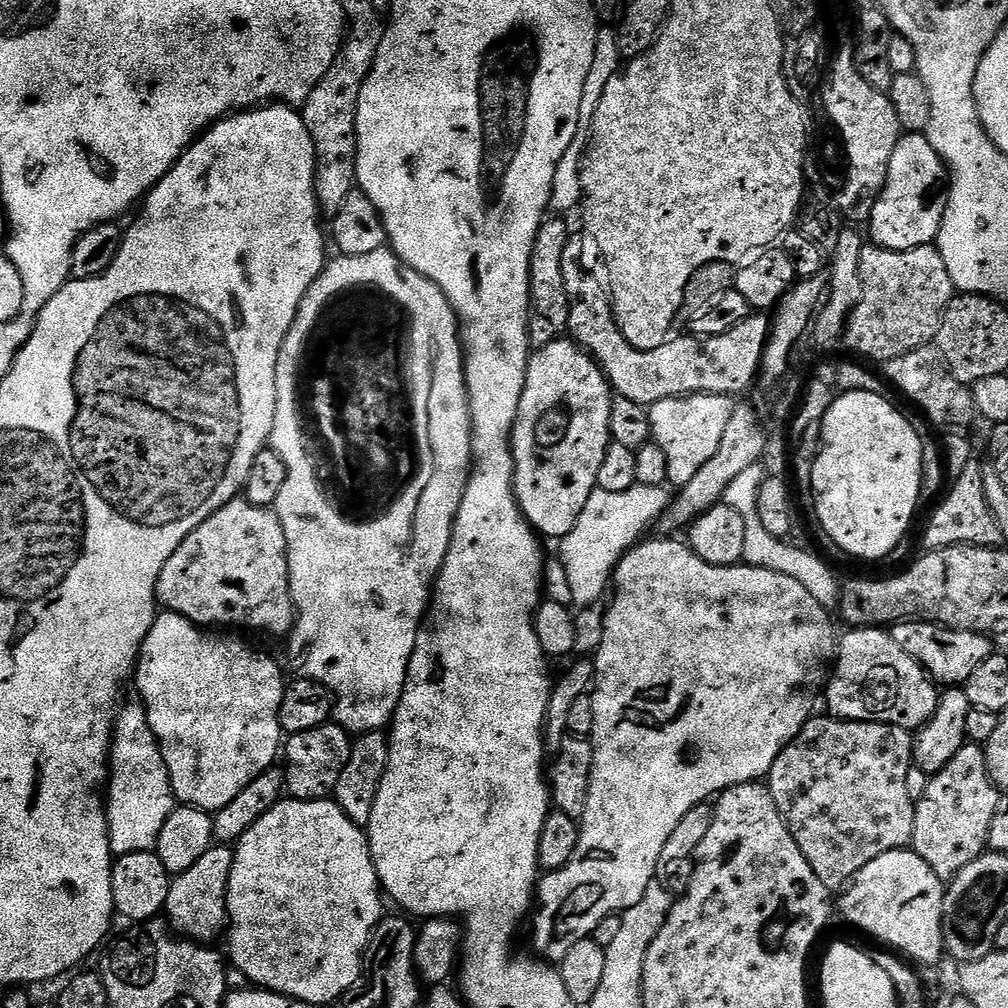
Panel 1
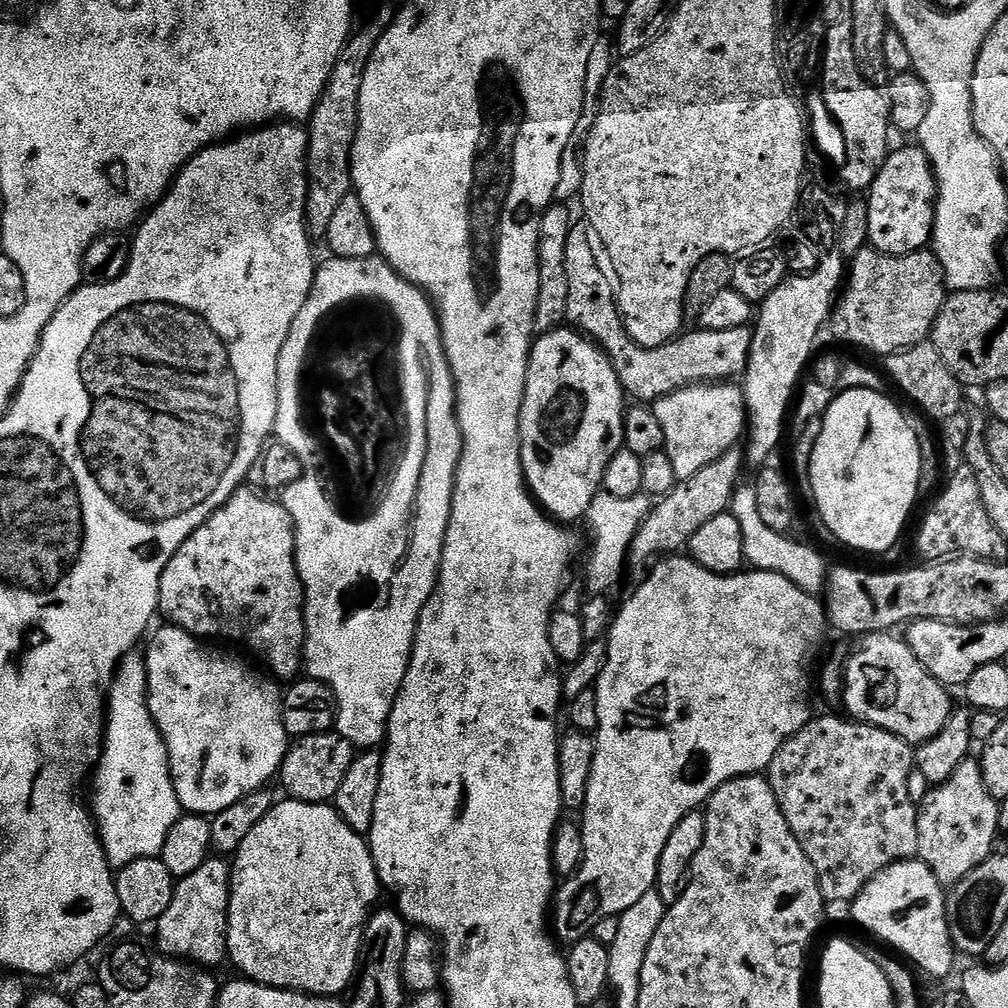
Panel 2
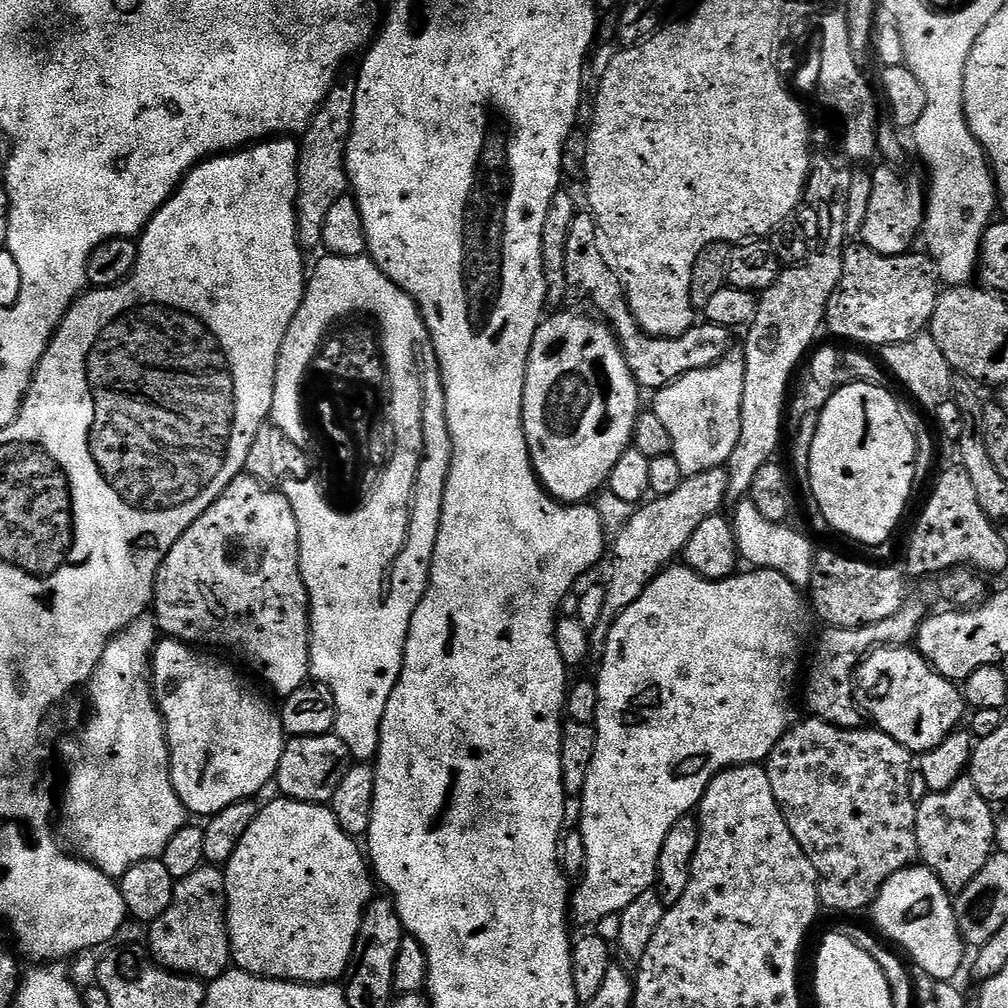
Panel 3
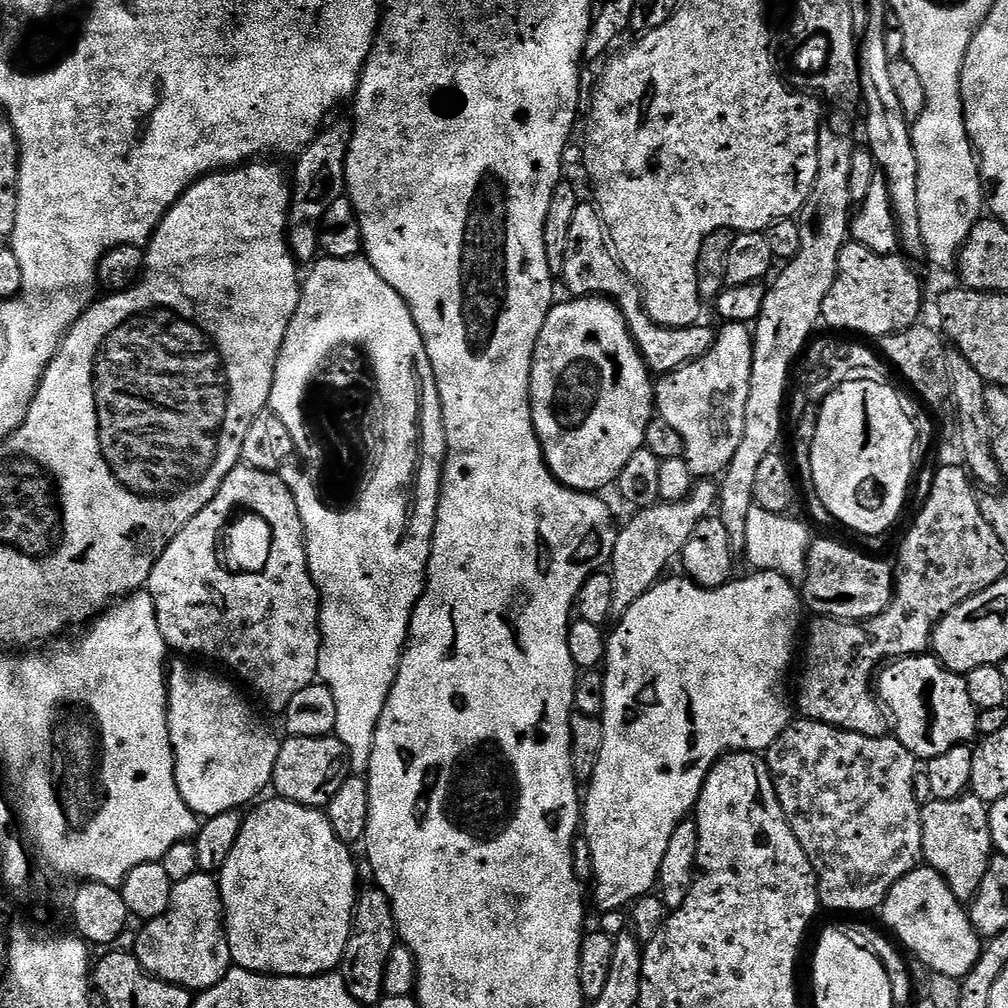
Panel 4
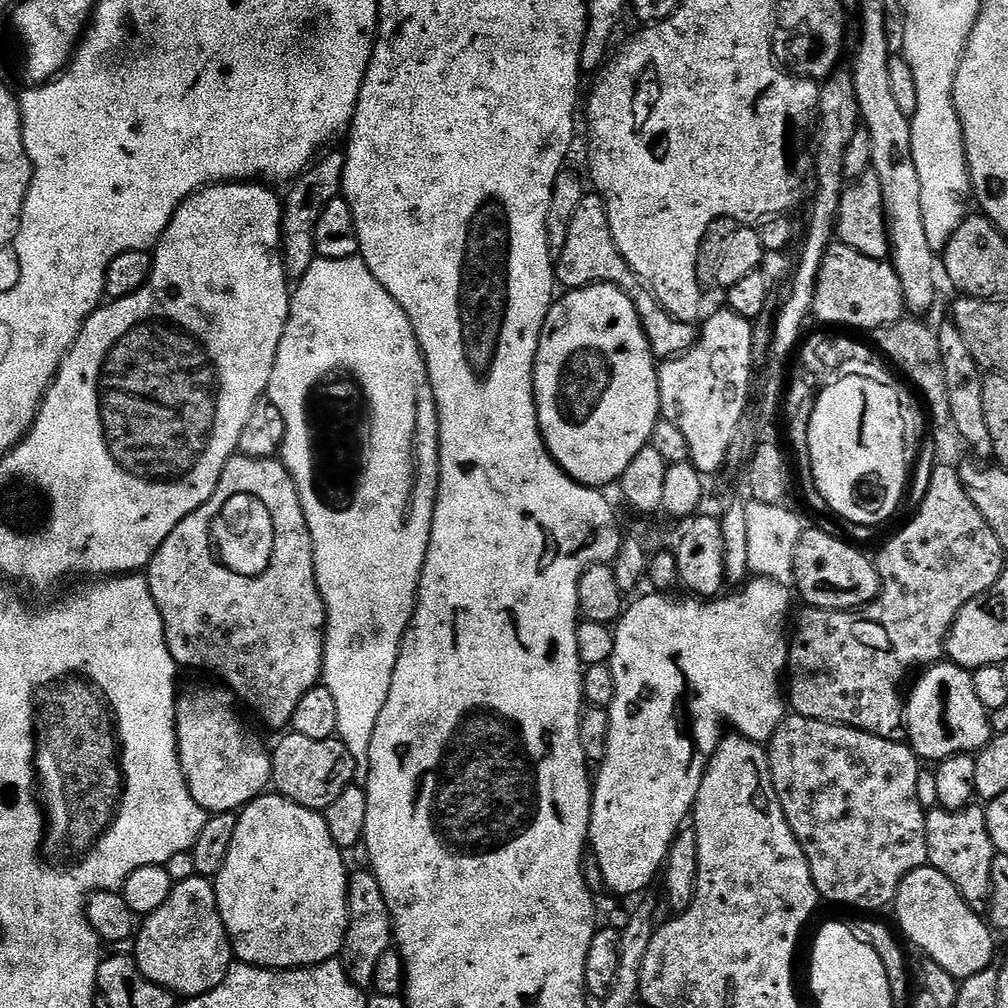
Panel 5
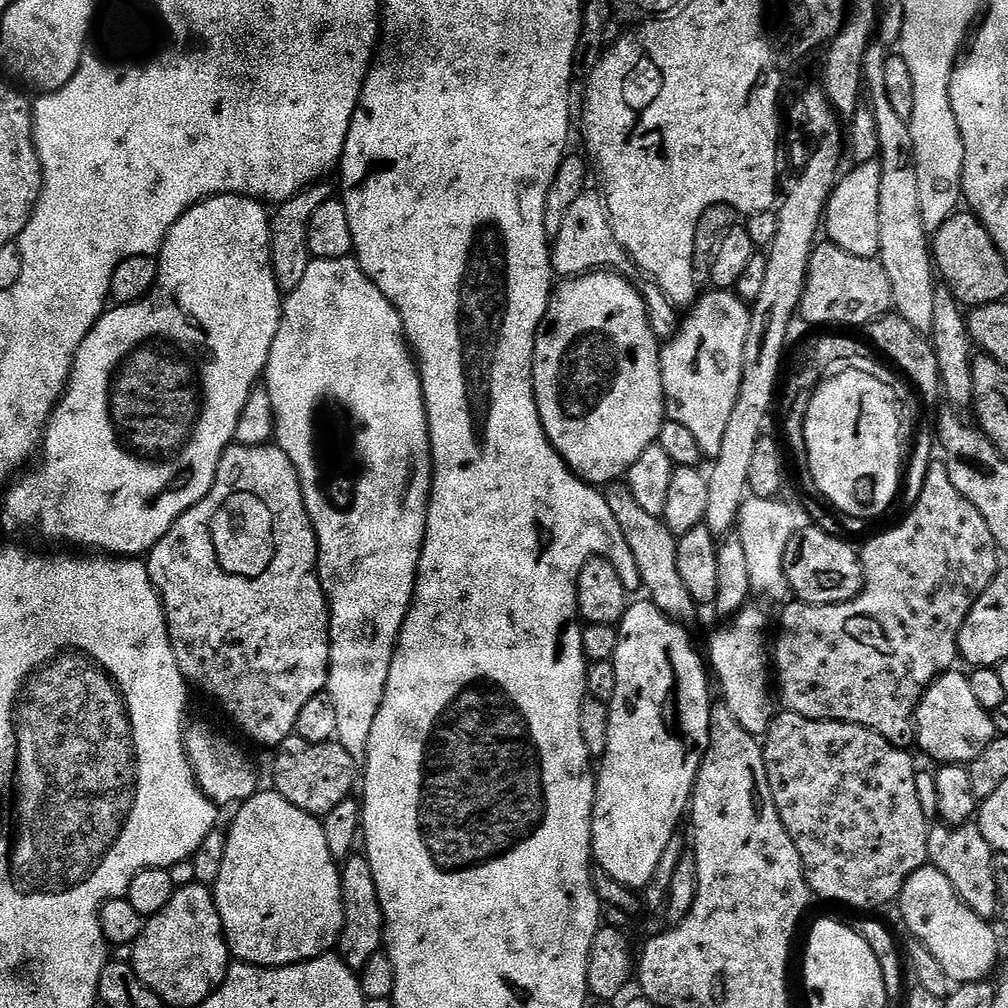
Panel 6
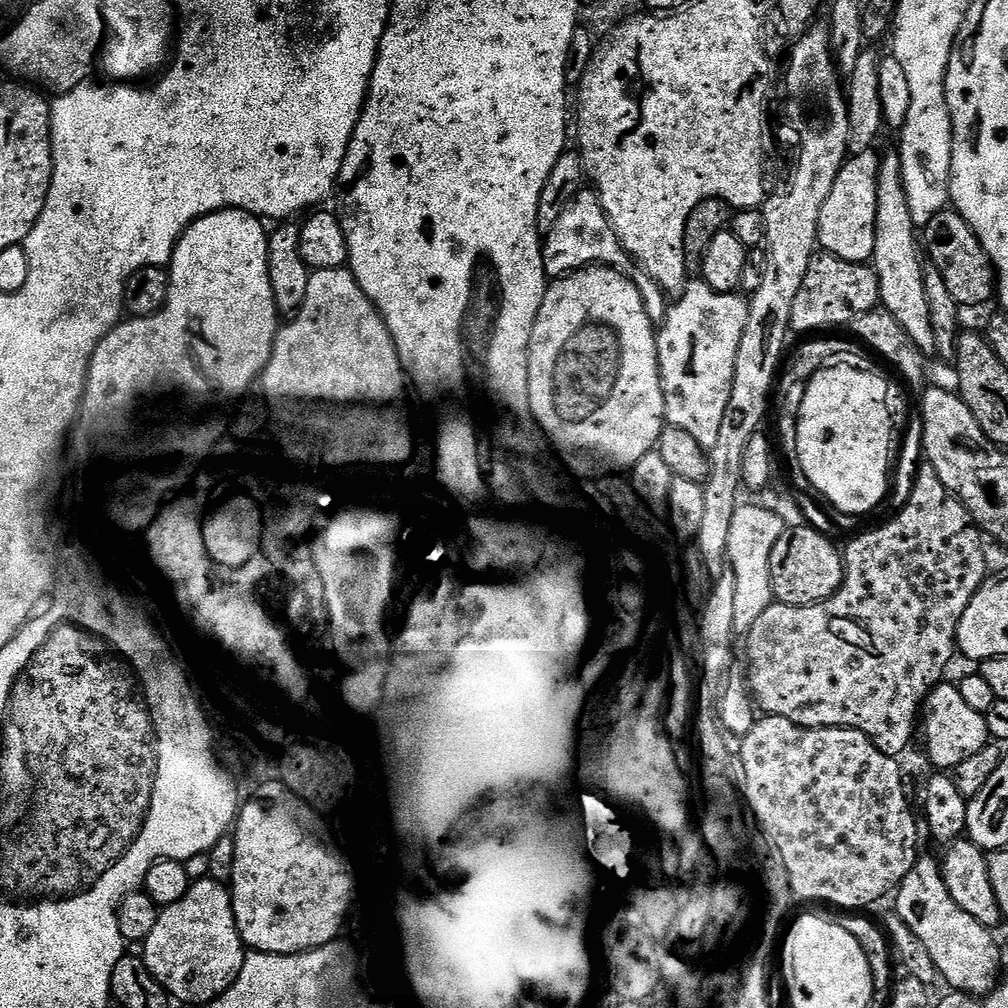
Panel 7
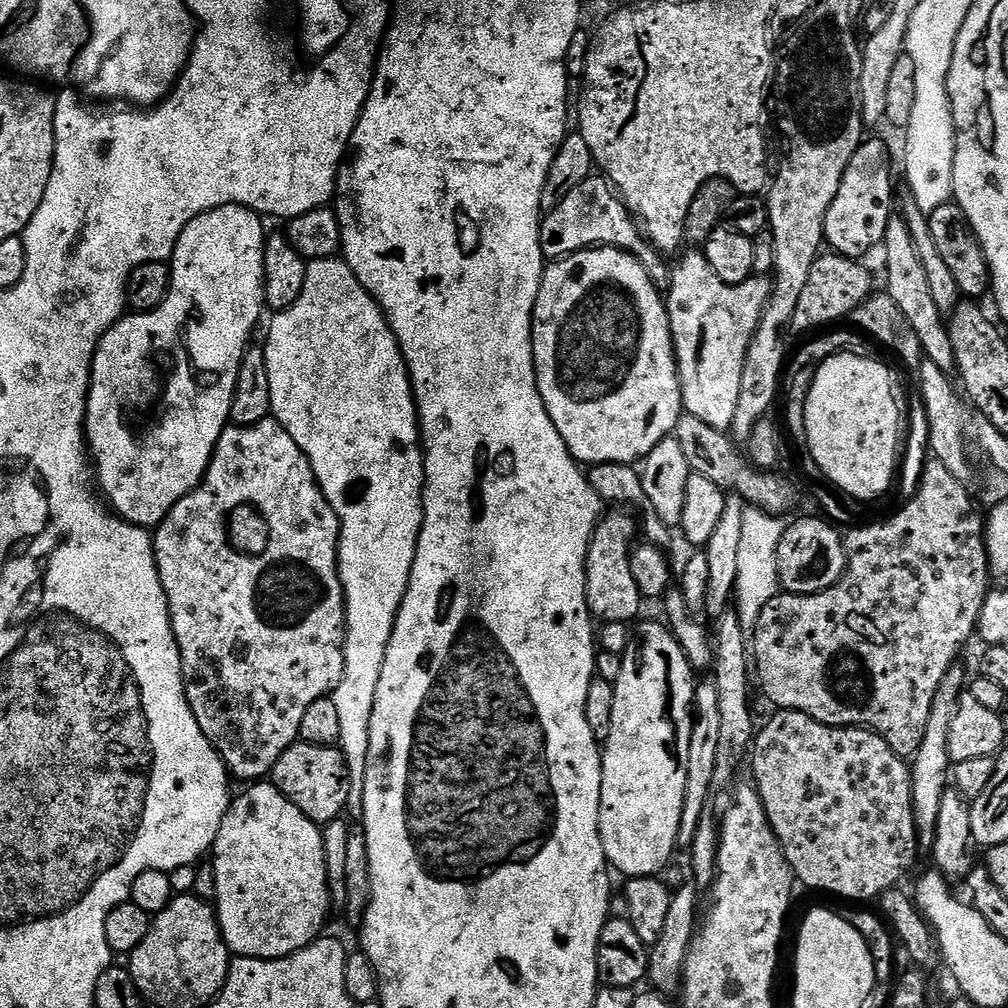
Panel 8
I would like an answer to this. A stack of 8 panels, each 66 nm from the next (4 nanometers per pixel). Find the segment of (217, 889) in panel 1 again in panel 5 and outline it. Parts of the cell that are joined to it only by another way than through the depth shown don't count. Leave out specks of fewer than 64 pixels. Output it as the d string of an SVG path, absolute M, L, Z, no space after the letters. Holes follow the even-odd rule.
M194 875L185 881L173 883L170 898L166 898L158 910L143 917L134 936L135 944L134 959L138 970L147 980L162 986L177 998L201 996L214 990L224 981L228 967L234 962L232 944L228 941L226 926L218 910L216 886L207 876Z

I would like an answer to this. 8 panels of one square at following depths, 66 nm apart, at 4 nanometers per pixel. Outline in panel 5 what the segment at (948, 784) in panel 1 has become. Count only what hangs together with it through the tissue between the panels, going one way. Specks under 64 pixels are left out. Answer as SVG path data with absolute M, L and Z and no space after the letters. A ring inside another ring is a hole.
M936 806L933 807L926 815L926 850L928 851L928 864L934 869L938 870L942 874L946 874L946 878L950 878L950 882L954 882L954 890L958 890L958 894L962 894L962 898L971 906L977 910L983 909L988 902L988 895L992 892L992 863L994 858L998 855L994 842L990 838L988 833L988 814L983 807L976 808L977 806L969 806L958 810L957 812L948 812L946 809Z

